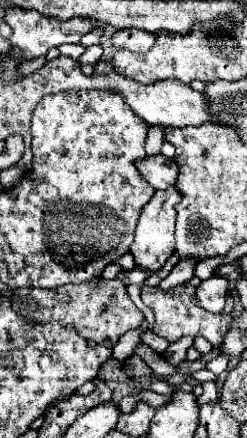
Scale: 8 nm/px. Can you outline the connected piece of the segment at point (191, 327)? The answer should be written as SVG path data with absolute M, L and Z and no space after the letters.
M147 283L143 285L141 289L141 299L145 301L147 307L153 309L155 313L155 325L153 325L153 333L167 339L169 343L175 343L177 339L181 339L183 335L189 335L189 337L205 337L213 347L219 347L223 343L223 337L225 333L229 331L229 325L231 325L231 315L213 315L205 309L201 309L197 303L193 303L193 293L195 293L195 287L191 285L179 285L175 289L171 289L169 293L157 289L157 287L149 287Z

